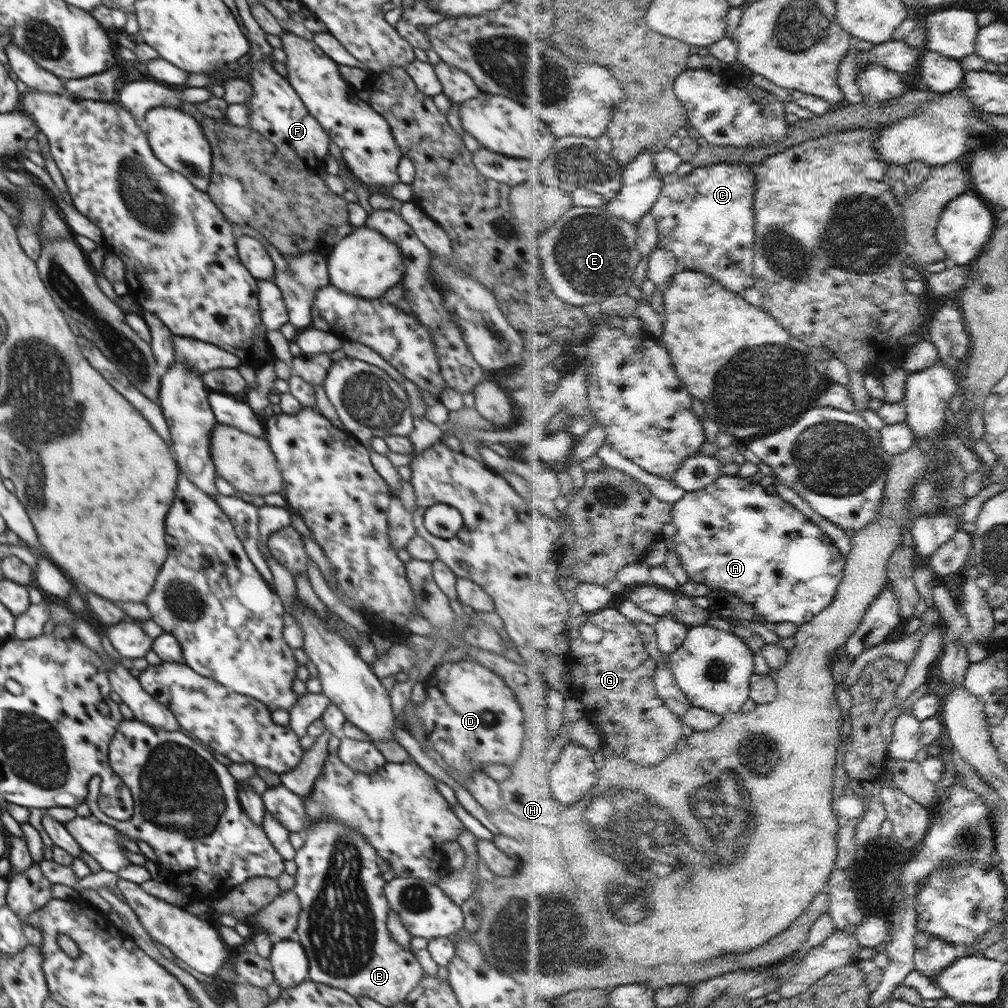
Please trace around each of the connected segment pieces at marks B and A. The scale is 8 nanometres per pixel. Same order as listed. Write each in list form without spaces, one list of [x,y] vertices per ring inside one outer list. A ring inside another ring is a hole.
[[[324,817],[320,822],[312,823],[307,832],[304,846],[295,852],[293,858],[298,870],[293,877],[296,885],[292,890],[297,894],[302,908],[295,931],[309,960],[308,979],[344,990],[354,998],[371,998],[384,1006],[391,1007],[405,1001],[420,983],[423,969],[415,953],[410,951],[410,946],[400,946],[394,942],[388,930],[387,917],[390,910],[384,896],[386,881],[378,866],[381,862],[378,852],[356,829],[332,817]]]
[[[723,475],[714,484],[704,490],[687,491],[686,496],[674,505],[673,523],[678,528],[678,533],[672,539],[676,541],[676,551],[682,559],[683,565],[690,573],[691,578],[699,583],[705,584],[711,589],[724,588],[738,596],[741,596],[751,605],[756,605],[766,623],[776,624],[777,622],[794,622],[799,627],[811,620],[814,620],[823,613],[838,597],[839,588],[843,584],[847,567],[847,555],[836,544],[836,541],[821,527],[816,524],[808,514],[801,512],[794,504],[788,502],[777,493],[770,494],[766,487],[761,484],[754,484],[750,478],[741,478],[737,475]]]

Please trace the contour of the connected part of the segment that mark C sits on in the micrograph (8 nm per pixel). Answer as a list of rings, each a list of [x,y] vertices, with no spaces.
[[[700,145],[691,161],[693,171],[685,176],[676,173],[665,176],[665,187],[652,212],[657,218],[661,236],[660,247],[670,249],[682,262],[682,268],[705,272],[719,280],[728,290],[744,292],[756,287],[755,258],[757,243],[756,184],[758,177],[755,166],[714,162],[712,166],[694,166],[698,154],[704,146]]]

